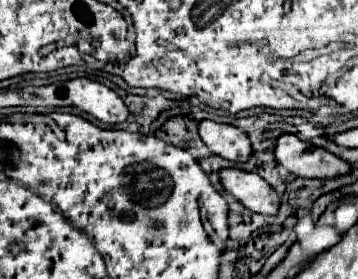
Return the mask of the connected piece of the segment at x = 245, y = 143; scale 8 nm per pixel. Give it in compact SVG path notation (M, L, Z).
M204 119L204 121L200 121L198 131L200 131L200 139L208 145L208 149L212 153L216 153L224 159L230 159L230 161L238 161L238 163L248 161L248 157L252 153L250 139L238 127Z

